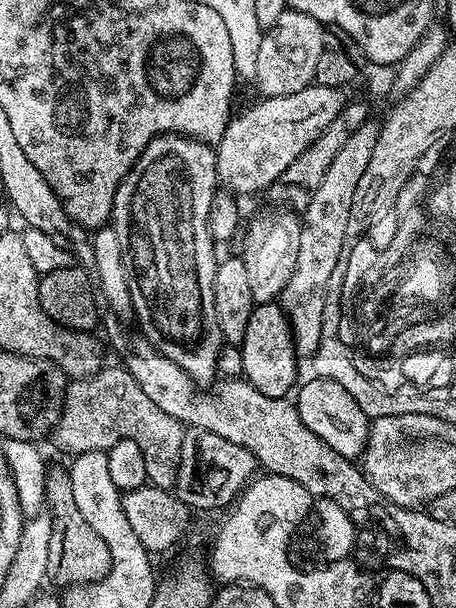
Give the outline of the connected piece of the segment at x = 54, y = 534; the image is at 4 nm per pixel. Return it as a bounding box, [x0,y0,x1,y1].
[44,470,111,590]

